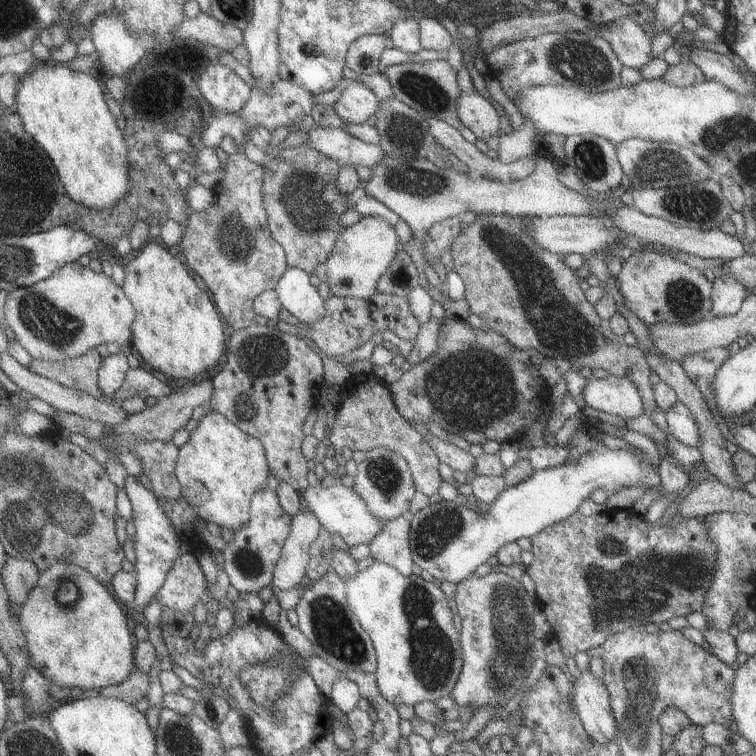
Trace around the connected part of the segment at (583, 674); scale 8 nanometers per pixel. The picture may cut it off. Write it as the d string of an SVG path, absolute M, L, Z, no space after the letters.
M589 669L580 671L571 688L570 699L575 706L575 714L584 730L593 741L606 744L616 738L616 721L611 709L611 700L603 681L595 677Z

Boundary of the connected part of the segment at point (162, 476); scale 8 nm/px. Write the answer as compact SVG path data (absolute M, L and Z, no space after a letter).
M173 441L139 443L128 449L142 459L143 472L151 479L153 491L160 500L178 500L183 496L183 486L177 475L180 449Z

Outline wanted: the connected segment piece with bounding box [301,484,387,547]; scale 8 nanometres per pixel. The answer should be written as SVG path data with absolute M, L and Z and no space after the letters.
M335 484L332 487L308 486L302 490L302 498L306 500L306 508L310 509L320 521L321 528L326 529L335 537L336 534L344 539L349 547L358 544L368 545L384 528L387 522L380 520L355 492L344 485Z

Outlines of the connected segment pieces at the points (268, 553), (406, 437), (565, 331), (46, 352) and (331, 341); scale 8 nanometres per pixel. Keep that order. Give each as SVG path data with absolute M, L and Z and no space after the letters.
M269 468L267 486L256 493L251 500L249 512L251 520L246 527L234 531L234 540L229 542L229 546L220 552L224 568L230 575L231 584L246 594L256 594L264 586L271 584L276 561L280 558L282 547L290 534L293 516L281 507L277 492L278 485L279 480L275 478L271 468Z
M358 373L348 378L339 394L335 406L334 424L328 426L327 436L336 448L349 448L369 451L376 447L388 447L407 460L415 489L426 496L438 492L443 481L438 473L439 458L434 449L426 442L420 430L416 430L396 408L391 390L373 373Z
M488 213L478 215L471 224L468 224L468 226L464 227L460 231L460 234L456 237L456 240L453 240L453 243L449 246L449 251L451 252L454 263L452 270L456 271L463 280L465 286L463 298L466 299L471 313L476 314L476 316L479 316L482 318L482 320L484 320L484 322L486 322L485 328L492 329L494 332L501 334L505 339L508 339L510 344L513 344L516 348L532 349L534 351L541 352L545 357L549 357L550 359L556 357L565 358L568 359L571 364L576 364L580 368L584 366L589 366L592 369L604 368L608 375L616 375L618 377L627 378L630 380L630 382L635 384L636 390L640 393L641 399L643 400L643 404L645 406L643 413L650 417L657 404L654 400L653 384L650 383L651 368L647 363L647 358L644 354L644 351L641 348L627 345L622 341L611 341L602 335L600 328L601 318L596 312L595 305L593 305L591 302L588 302L585 292L582 290L582 288L580 288L581 279L574 274L575 270L570 269L570 267L564 263L564 258L566 256L545 251L543 248L540 248L540 245L531 237L531 234L529 233L529 224L527 223L527 218L532 217L513 217L508 215L493 215Z
M77 261L62 267L50 279L11 291L6 307L6 322L12 336L20 341L35 359L47 361L75 359L104 343L132 345L137 318L138 312L133 300L112 277L98 273Z
M380 291L372 293L372 296L367 299L331 295L325 300L325 312L322 318L313 325L304 323L289 325L282 322L282 326L278 326L282 332L290 332L290 335L312 338L316 348L330 357L346 356L348 353L354 352L366 344L374 334L382 333L387 328L392 330L398 338L413 341L417 337L420 327L414 314L410 311L407 297L381 293Z

